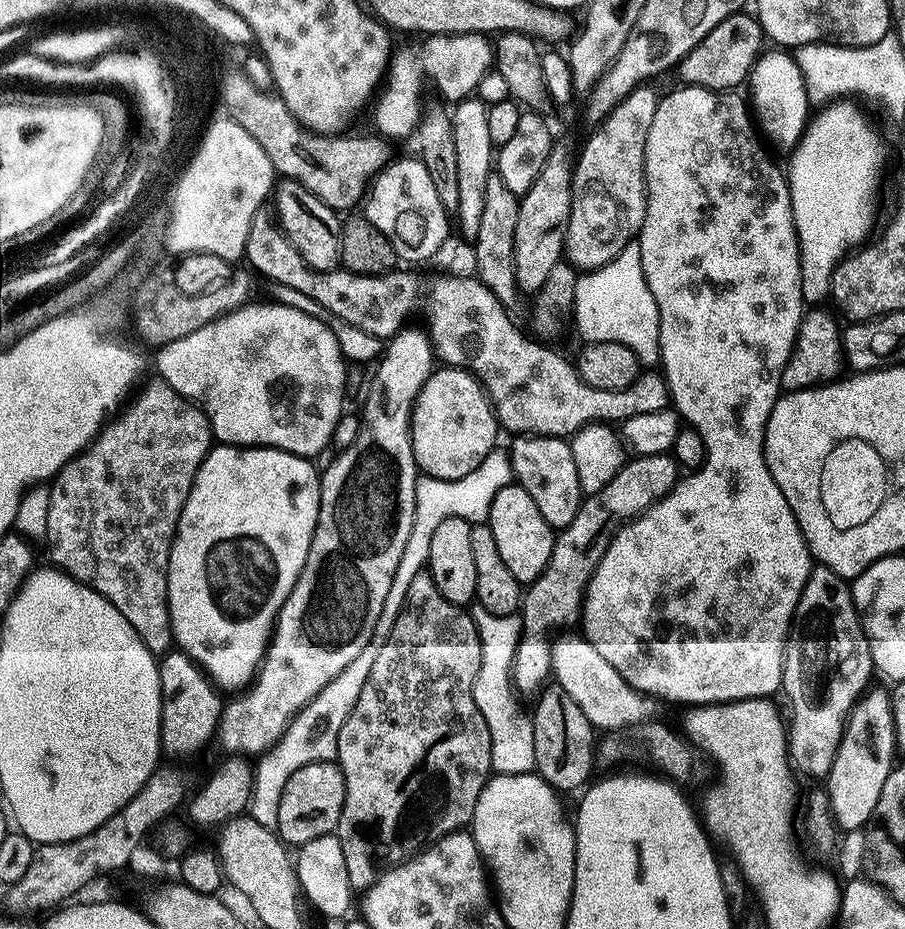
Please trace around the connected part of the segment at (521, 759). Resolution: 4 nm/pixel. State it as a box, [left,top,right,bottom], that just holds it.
[474,610,535,776]

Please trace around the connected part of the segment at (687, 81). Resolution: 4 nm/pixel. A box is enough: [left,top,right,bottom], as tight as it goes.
[678,14,766,93]

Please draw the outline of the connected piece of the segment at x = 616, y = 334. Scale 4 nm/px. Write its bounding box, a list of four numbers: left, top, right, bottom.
[576,243,660,366]

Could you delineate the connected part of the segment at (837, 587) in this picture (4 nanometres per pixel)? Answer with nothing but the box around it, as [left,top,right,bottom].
[782,566,872,781]

